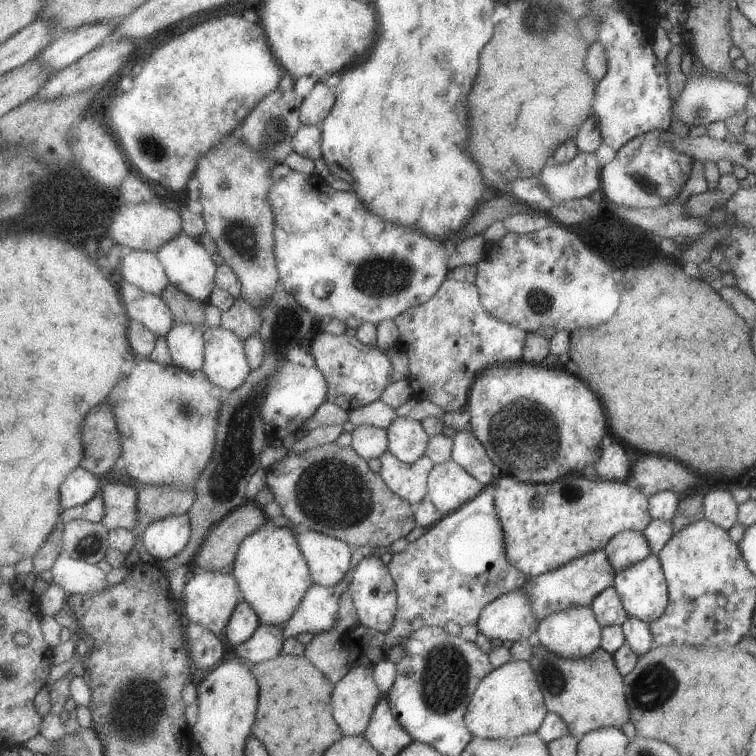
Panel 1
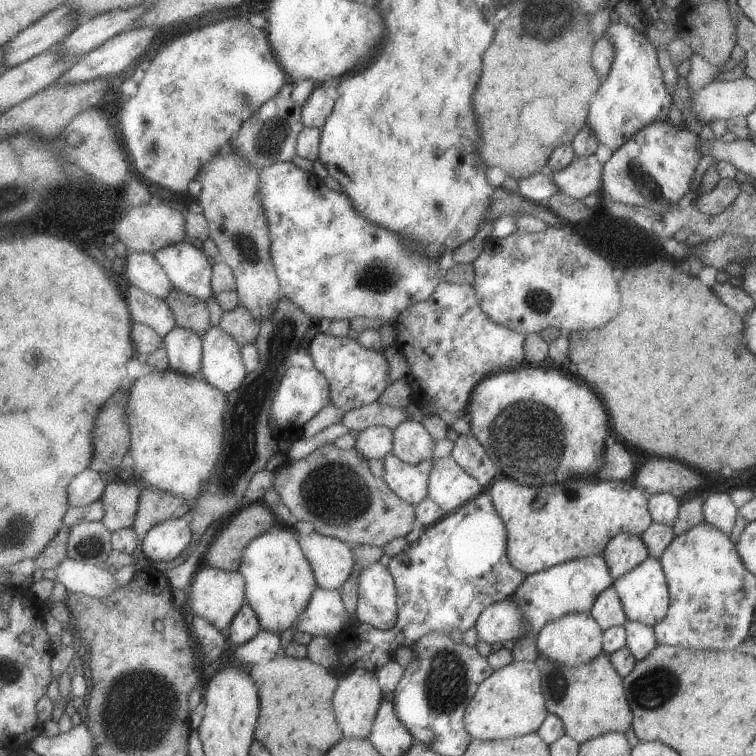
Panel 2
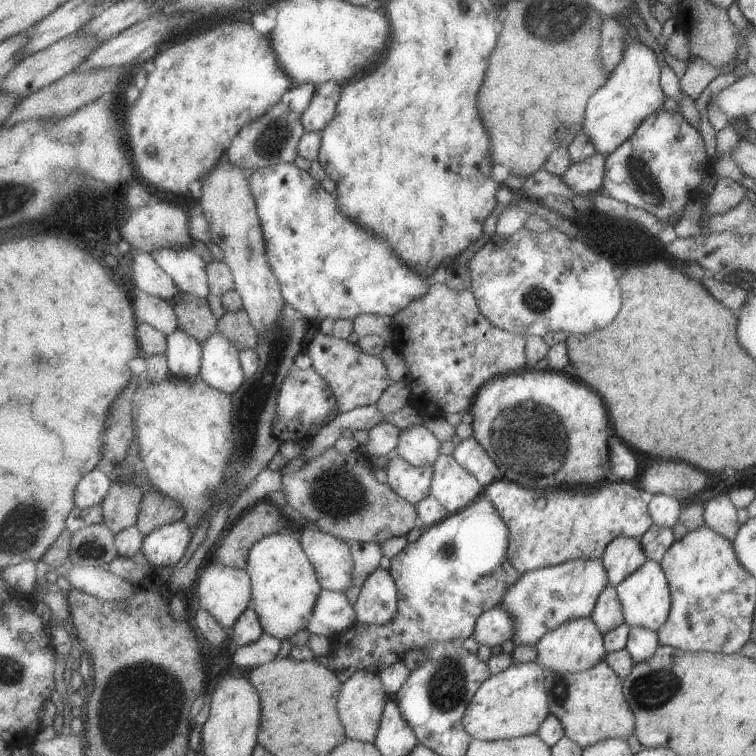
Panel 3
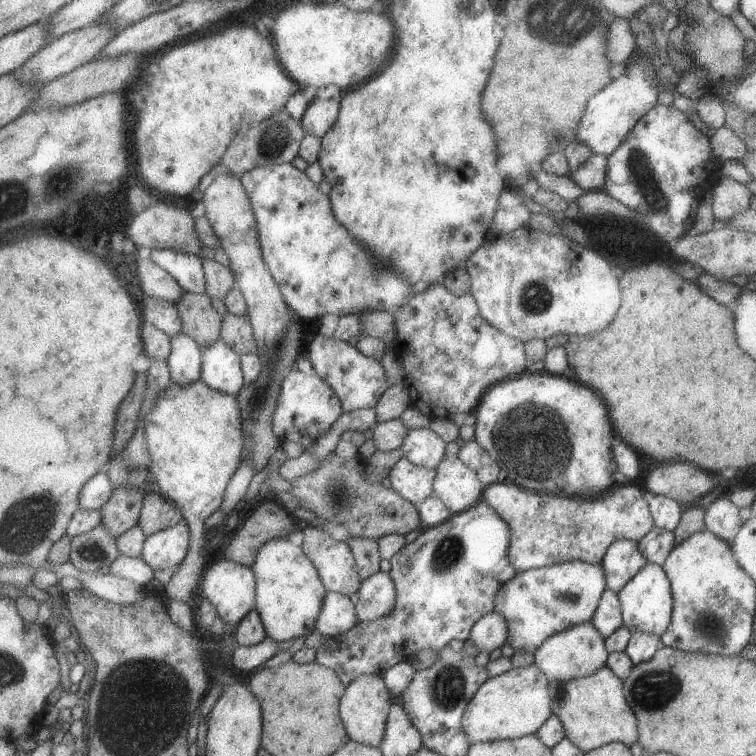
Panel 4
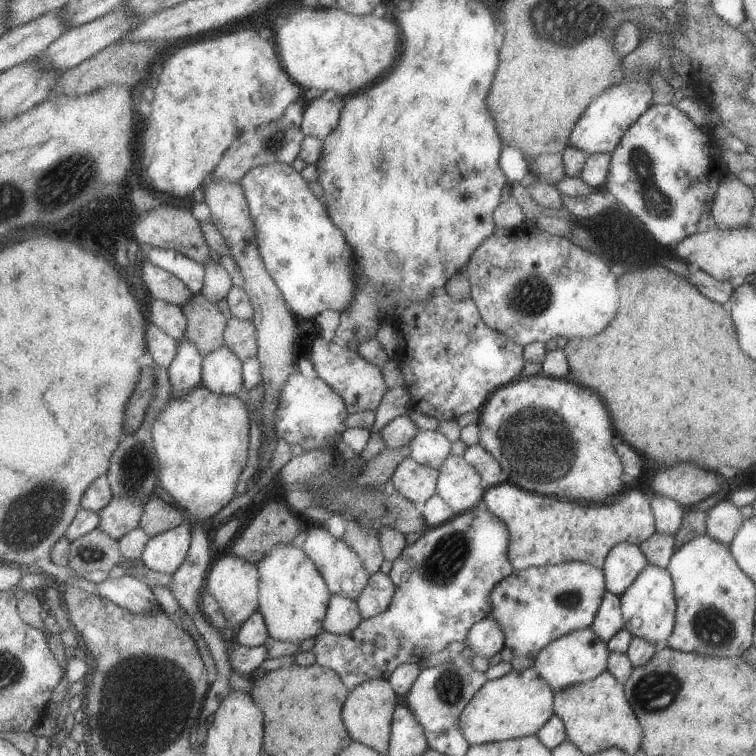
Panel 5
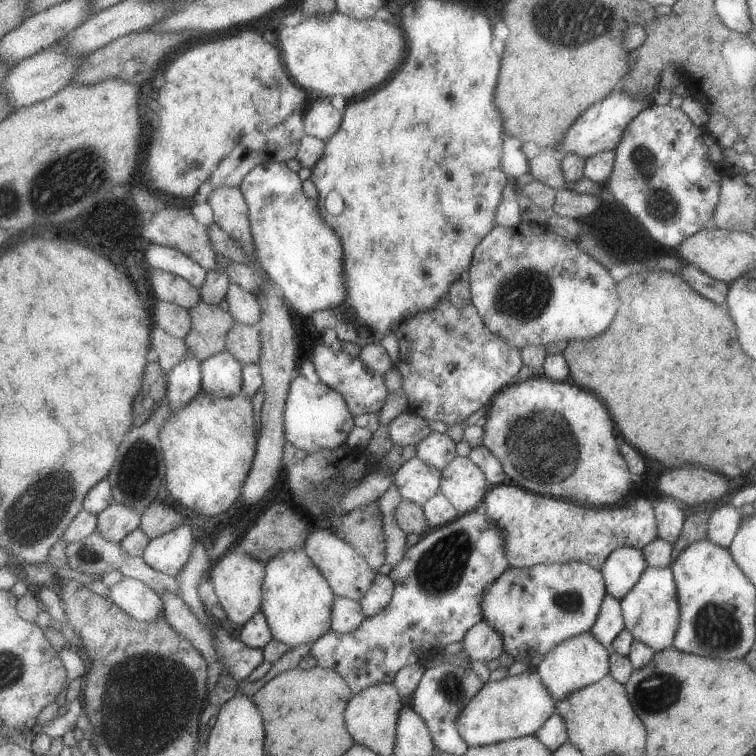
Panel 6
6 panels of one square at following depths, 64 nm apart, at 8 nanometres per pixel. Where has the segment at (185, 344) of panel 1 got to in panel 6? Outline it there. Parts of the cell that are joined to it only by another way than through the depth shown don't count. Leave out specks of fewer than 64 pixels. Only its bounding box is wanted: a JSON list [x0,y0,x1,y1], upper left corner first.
[168,349,204,410]

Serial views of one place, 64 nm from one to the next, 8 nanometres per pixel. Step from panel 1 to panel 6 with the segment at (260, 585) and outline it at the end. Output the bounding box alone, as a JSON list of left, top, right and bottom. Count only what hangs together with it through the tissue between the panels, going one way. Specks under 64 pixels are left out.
[262,550,337,649]

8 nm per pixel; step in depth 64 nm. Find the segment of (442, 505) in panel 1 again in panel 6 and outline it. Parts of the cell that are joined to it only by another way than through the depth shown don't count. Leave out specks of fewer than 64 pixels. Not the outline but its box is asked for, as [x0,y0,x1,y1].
[441,454,489,515]

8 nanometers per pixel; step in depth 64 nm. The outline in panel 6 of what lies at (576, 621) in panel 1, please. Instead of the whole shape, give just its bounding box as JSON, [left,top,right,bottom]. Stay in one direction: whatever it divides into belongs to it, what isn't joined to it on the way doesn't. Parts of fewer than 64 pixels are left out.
[535,631,609,702]

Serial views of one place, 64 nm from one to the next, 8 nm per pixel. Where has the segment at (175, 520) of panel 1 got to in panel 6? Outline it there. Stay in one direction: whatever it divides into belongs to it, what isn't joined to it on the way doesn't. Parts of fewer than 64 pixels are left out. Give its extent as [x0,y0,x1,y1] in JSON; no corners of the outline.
[143,524,196,577]

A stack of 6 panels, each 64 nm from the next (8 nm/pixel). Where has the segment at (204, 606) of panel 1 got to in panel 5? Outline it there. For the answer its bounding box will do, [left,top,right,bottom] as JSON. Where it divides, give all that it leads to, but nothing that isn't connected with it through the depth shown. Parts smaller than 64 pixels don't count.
[206,551,261,626]

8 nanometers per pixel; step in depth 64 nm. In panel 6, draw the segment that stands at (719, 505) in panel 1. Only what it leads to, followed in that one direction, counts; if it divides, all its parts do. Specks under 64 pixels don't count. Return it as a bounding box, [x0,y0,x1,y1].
[707,504,742,548]

